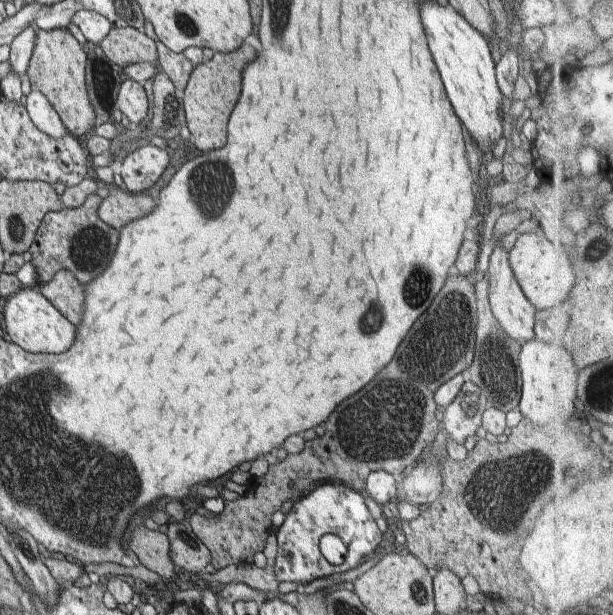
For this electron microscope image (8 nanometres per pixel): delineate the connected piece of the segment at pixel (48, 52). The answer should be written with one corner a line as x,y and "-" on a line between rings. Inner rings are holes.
67,29
38,30
35,48
27,69
32,91
42,92
60,116
67,133
78,138
95,126
95,109
89,100
86,67
87,55

